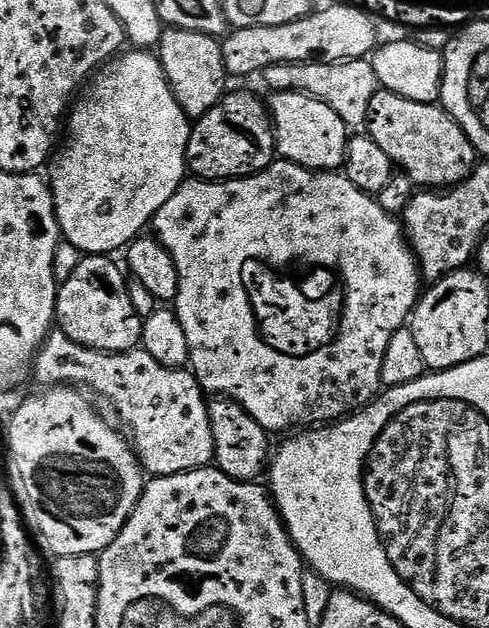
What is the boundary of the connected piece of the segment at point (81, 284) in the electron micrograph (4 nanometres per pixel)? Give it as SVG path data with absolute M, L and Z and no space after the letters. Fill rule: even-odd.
M92 254L90 256L84 256L84 258L81 260L81 264L77 264L77 272L73 272L73 276L69 276L69 280L65 280L58 287L57 293L55 295L55 321L57 323L58 329L63 330L65 332L65 336L69 336L69 340L73 340L74 342L76 342L77 344L81 344L85 348L91 348L93 350L100 350L101 352L109 352L110 354L120 354L121 352L125 352L126 350L134 350L136 349L136 347L140 345L140 343L142 343L143 341L143 319L139 318L137 316L137 311L133 309L133 300L129 300L129 288L127 287L128 279L125 277L124 271L121 269L121 266L120 266L121 271L119 271L118 264L115 262L111 262L111 261L115 261L115 260L112 260L110 257L104 256L102 254Z

